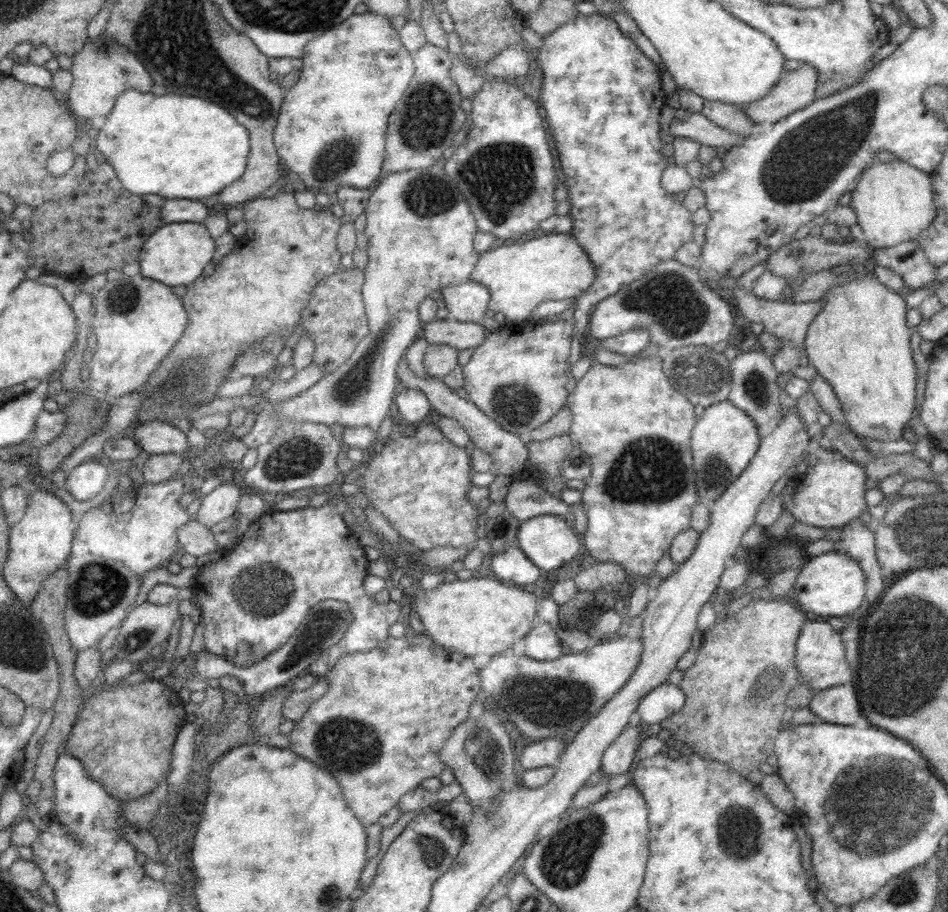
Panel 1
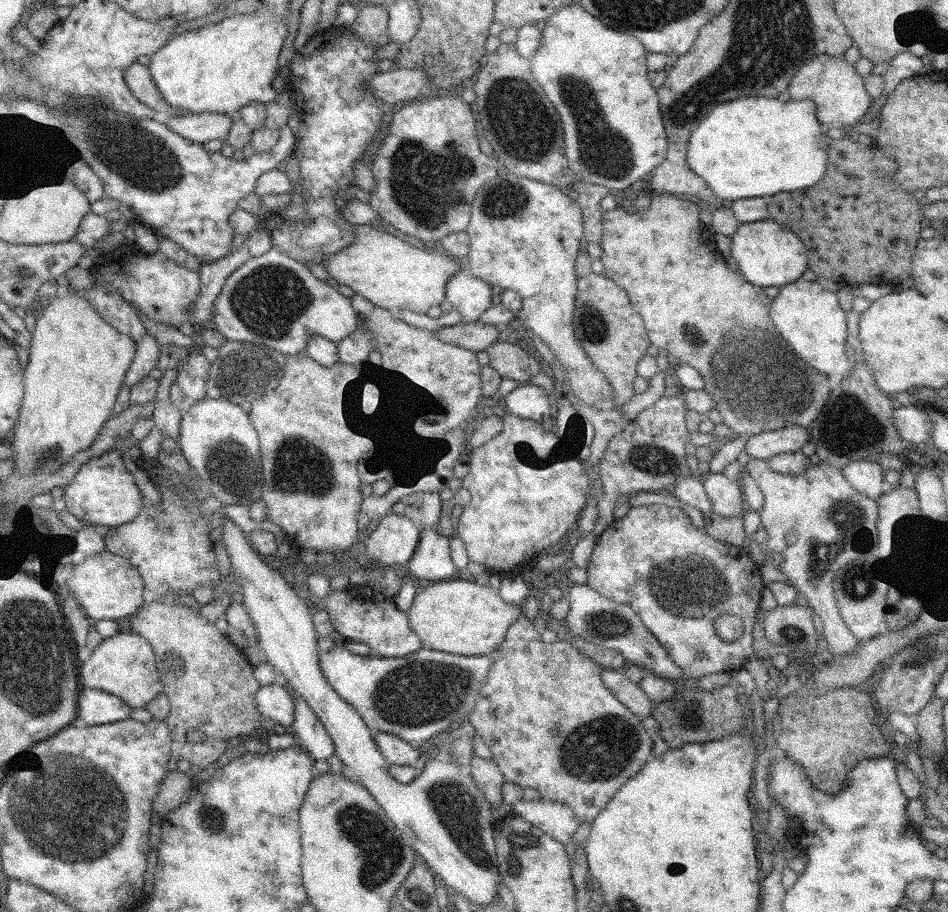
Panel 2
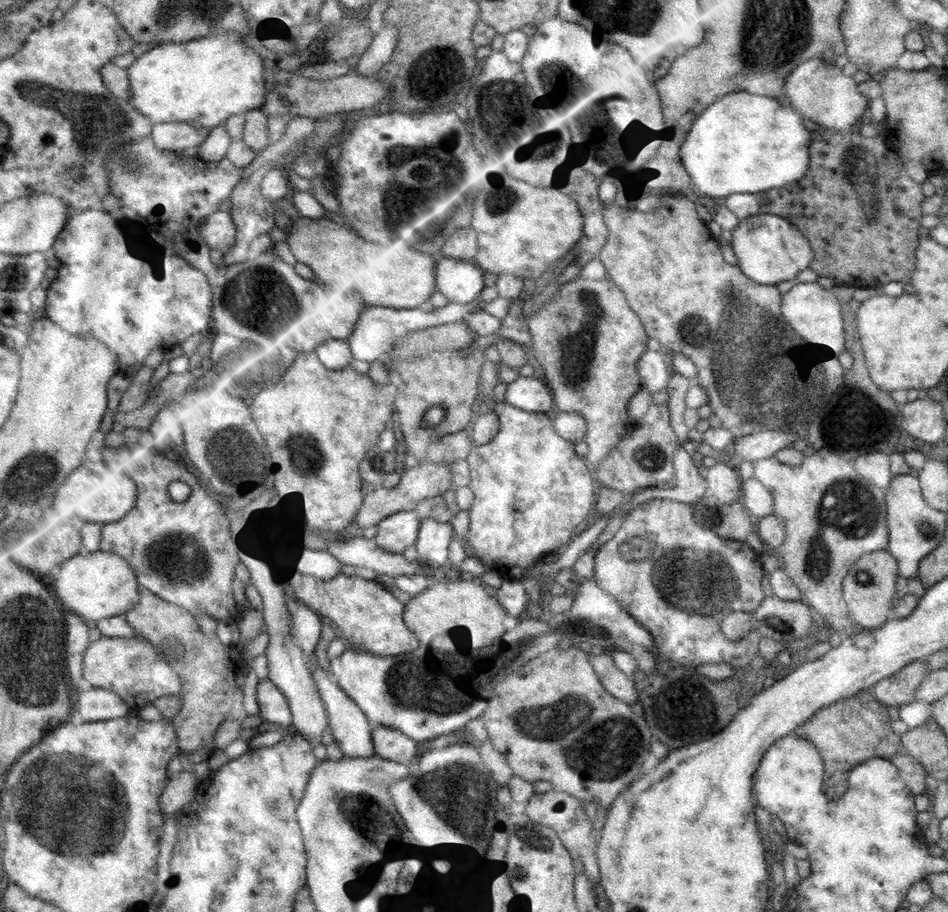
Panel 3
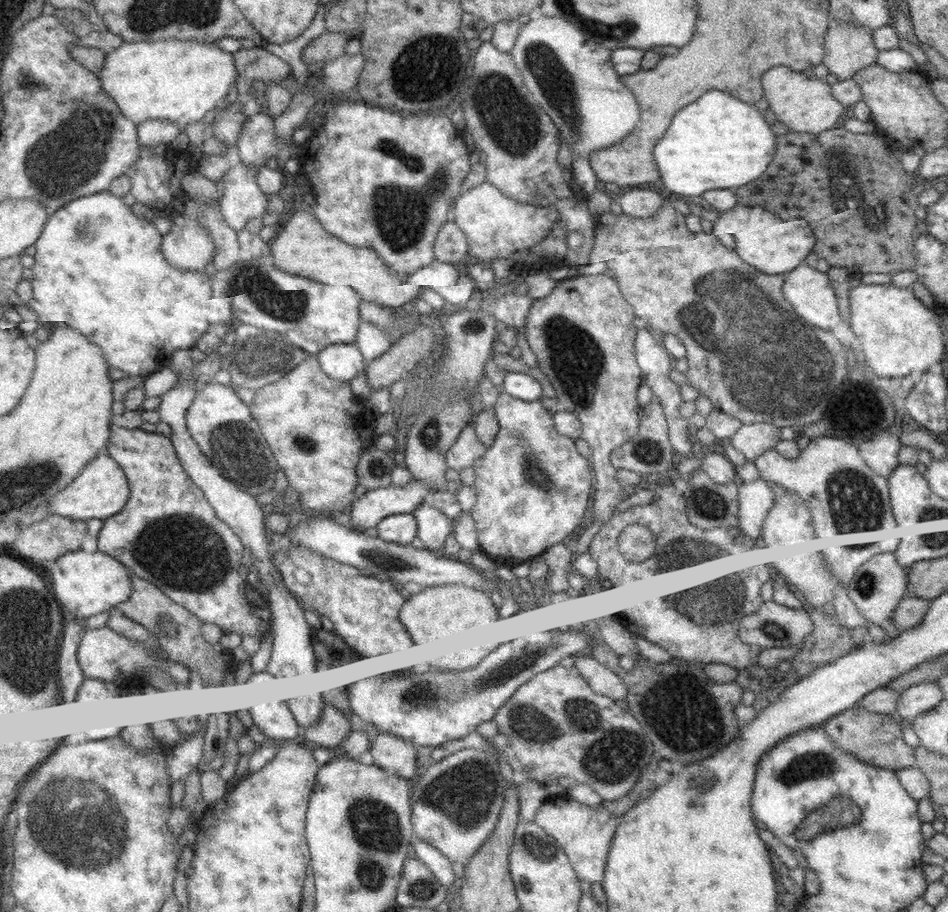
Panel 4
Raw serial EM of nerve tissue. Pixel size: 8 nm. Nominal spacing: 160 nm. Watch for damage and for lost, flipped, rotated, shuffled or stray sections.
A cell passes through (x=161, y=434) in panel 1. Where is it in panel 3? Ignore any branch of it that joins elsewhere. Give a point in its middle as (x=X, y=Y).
(x=755, y=447)

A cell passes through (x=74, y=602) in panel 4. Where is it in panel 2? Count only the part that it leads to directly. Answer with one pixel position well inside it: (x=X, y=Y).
(x=109, y=588)

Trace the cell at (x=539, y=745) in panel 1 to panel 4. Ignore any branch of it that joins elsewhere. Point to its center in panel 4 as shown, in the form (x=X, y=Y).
(x=391, y=753)

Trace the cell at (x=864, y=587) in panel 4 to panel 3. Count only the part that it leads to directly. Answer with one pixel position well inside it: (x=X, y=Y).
(x=869, y=588)

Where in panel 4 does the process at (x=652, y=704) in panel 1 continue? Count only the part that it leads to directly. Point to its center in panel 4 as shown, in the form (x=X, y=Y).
(x=271, y=715)

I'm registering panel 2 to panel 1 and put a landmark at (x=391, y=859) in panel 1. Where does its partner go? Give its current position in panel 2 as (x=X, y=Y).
(x=556, y=859)

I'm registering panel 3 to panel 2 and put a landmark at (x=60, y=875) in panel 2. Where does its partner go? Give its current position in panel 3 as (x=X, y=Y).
(x=65, y=871)

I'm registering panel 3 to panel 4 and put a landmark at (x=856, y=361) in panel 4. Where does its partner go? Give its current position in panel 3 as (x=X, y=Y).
(x=854, y=375)

